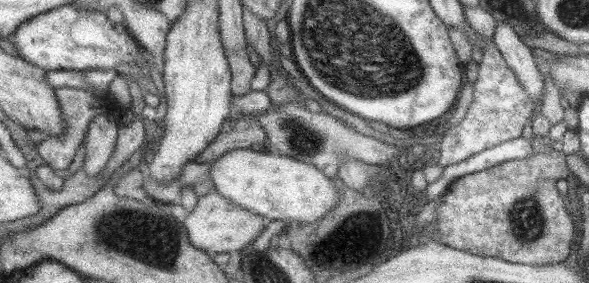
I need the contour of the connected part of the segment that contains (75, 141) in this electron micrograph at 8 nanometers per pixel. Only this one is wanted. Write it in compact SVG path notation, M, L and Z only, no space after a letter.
M57 88L54 90L57 96L57 102L61 106L61 113L66 120L65 133L57 135L57 137L47 137L39 145L39 154L52 169L65 170L72 163L77 150L79 150L82 143L87 137L89 125L92 123L93 118L98 114L107 113L109 109L109 101L107 97L98 97L89 94L87 90L75 88Z

